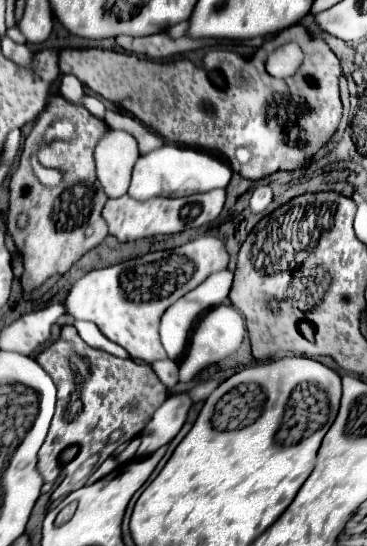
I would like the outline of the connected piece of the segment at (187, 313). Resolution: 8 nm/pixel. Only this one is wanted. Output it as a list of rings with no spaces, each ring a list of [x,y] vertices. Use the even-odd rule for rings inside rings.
[[[222,270],[222,272],[216,272],[216,274],[210,274],[196,290],[190,290],[184,298],[180,298],[180,302],[176,302],[176,306],[170,306],[166,312],[164,312],[164,318],[160,322],[160,340],[162,340],[162,346],[168,354],[170,360],[178,360],[179,357],[183,358],[187,352],[184,352],[189,346],[189,337],[191,331],[193,332],[196,321],[203,314],[203,312],[209,311],[212,306],[220,306],[226,302],[228,298],[228,292],[230,292],[230,286],[232,286],[232,272],[228,270]]]

